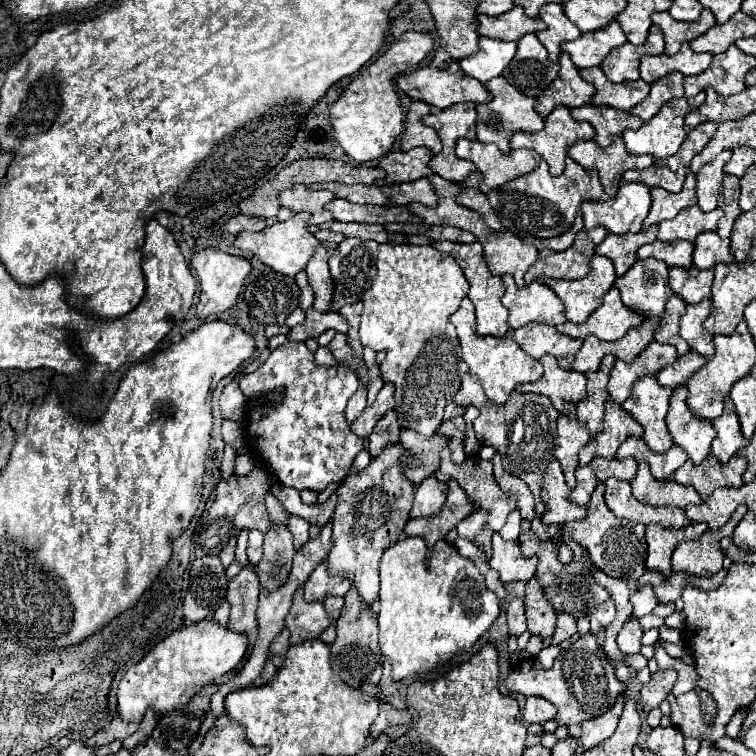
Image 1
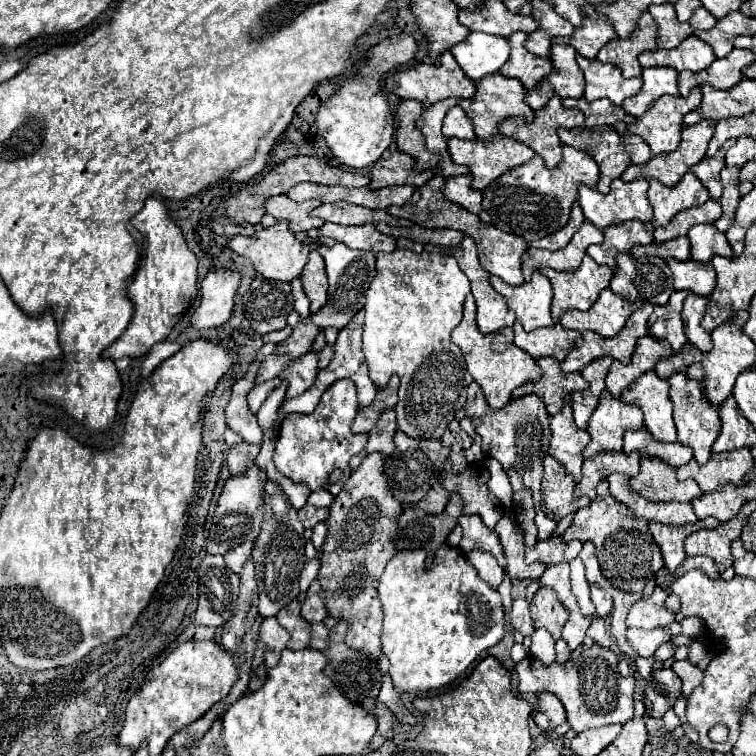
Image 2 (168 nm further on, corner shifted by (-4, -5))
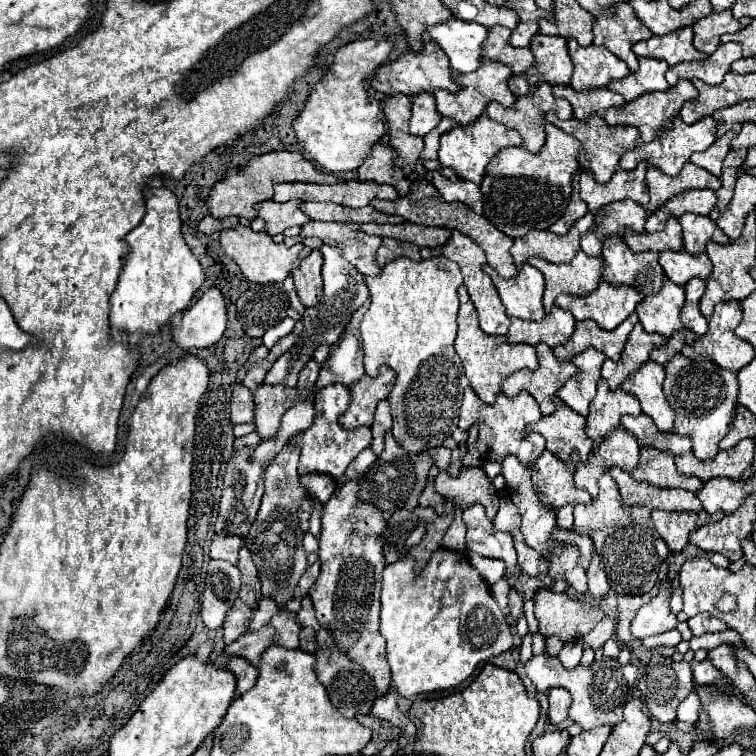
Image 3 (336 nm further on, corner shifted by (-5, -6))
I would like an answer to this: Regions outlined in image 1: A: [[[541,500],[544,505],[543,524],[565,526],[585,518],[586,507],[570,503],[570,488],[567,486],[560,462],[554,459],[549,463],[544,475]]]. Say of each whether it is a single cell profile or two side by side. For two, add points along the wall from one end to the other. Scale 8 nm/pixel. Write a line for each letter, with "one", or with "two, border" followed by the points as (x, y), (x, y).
A: one

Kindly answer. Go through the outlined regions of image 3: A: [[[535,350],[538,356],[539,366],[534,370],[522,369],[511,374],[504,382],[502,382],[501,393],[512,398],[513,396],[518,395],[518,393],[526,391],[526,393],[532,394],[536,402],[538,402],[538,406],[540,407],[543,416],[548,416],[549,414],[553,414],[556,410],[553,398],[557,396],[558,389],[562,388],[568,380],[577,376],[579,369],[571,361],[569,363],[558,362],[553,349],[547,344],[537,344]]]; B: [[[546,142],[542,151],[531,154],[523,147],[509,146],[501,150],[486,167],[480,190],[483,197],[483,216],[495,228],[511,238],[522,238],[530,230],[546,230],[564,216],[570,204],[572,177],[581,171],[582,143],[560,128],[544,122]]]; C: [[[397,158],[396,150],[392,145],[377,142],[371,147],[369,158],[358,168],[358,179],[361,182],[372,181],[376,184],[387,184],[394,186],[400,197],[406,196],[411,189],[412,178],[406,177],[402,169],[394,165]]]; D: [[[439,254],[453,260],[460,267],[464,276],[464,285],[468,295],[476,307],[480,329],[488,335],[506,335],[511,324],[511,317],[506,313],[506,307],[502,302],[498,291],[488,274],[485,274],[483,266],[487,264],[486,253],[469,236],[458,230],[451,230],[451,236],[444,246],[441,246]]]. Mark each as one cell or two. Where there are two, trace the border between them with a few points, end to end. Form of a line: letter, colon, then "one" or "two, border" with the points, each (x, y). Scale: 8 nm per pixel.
A: one
B: one
C: one
D: one

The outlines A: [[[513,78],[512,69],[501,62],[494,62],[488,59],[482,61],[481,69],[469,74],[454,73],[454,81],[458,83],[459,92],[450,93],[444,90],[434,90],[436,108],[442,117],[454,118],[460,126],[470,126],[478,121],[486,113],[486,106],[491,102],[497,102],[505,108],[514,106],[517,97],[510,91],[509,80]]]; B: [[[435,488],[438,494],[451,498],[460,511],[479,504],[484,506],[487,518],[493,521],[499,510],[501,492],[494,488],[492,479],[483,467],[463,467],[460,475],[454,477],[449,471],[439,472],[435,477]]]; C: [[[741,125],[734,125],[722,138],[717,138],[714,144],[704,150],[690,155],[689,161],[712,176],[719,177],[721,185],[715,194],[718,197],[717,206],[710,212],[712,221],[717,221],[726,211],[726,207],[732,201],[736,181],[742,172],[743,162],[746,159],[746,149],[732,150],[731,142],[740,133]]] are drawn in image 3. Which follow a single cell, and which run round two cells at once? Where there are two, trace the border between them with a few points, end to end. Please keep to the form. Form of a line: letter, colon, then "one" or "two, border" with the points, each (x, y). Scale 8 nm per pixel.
A: one
B: one
C: two, border (730, 148), (722, 162), (720, 176)

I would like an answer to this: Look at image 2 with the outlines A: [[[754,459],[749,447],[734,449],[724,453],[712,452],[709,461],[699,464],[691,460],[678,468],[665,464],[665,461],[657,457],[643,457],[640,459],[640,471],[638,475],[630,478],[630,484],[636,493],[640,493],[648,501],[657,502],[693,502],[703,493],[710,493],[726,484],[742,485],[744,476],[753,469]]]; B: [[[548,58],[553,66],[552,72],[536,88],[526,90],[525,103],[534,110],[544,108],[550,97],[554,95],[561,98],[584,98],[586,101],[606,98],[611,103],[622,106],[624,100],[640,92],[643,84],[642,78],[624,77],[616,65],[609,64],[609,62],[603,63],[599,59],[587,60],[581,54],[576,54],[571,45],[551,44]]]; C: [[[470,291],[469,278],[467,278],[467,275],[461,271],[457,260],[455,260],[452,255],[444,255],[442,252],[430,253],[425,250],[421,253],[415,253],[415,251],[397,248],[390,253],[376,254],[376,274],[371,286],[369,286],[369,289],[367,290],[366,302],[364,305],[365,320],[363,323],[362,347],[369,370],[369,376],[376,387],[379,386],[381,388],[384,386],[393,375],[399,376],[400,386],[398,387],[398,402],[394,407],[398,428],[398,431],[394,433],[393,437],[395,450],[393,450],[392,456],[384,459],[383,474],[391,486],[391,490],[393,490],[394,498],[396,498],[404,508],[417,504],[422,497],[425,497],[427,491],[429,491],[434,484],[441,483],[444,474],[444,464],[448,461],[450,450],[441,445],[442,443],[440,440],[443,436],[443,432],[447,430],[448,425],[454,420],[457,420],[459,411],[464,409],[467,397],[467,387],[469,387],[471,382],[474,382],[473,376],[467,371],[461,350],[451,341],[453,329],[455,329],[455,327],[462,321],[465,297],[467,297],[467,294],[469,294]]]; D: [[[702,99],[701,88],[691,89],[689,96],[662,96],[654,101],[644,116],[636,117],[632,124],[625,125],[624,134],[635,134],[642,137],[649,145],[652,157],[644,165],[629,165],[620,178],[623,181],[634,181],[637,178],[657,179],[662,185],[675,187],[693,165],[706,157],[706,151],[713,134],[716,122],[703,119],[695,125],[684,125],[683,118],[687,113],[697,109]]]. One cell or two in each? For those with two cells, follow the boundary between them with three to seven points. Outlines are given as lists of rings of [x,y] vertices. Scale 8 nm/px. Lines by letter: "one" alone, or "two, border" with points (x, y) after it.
A: two, border (676, 468), (675, 476), (678, 480), (691, 478), (703, 492)
B: two, border (576, 54), (575, 60), (584, 81), (582, 97)
C: two, border (398, 430), (400, 429), (412, 438), (437, 438), (439, 440)
D: two, border (683, 124), (680, 129), (680, 141), (676, 148), (669, 152), (652, 154)

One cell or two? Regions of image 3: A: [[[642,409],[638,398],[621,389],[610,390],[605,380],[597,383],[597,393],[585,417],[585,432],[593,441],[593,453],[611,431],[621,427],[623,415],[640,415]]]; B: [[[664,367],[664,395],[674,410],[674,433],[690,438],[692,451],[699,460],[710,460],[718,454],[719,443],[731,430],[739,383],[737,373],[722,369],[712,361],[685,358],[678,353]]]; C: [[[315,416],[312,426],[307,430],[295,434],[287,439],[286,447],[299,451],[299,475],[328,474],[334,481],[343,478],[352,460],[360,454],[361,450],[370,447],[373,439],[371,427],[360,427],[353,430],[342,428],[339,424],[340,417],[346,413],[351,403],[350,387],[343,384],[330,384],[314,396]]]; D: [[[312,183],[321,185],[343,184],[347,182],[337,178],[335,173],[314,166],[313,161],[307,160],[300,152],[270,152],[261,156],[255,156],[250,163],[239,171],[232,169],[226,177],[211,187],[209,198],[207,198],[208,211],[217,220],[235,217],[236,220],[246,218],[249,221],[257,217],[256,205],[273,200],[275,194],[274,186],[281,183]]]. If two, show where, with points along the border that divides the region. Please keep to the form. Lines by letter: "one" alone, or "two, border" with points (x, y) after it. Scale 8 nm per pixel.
A: one
B: one
C: one
D: one

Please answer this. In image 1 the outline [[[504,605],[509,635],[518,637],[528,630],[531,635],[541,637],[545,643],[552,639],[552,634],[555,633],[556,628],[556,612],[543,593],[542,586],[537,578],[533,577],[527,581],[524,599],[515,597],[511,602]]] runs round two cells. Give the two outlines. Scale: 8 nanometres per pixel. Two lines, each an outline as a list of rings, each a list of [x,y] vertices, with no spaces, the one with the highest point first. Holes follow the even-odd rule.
[[[535,577],[527,581],[524,610],[528,632],[541,637],[545,643],[549,642],[555,633],[556,612]]]
[[[517,598],[512,599],[511,602],[505,603],[505,612],[507,614],[507,625],[509,635],[521,636],[527,631],[525,610],[524,610],[524,599]]]

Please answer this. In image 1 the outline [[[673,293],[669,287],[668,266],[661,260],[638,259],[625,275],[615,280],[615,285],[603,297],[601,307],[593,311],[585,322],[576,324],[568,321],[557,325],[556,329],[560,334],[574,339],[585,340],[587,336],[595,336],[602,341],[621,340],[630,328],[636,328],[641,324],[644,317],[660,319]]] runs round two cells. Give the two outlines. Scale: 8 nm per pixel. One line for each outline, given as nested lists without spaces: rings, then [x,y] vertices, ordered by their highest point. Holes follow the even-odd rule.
[[[638,259],[625,275],[615,280],[615,286],[619,290],[620,298],[626,308],[641,313],[644,317],[658,319],[661,318],[667,301],[674,293],[669,287],[669,267],[656,259]]]
[[[614,285],[603,297],[601,307],[593,311],[585,322],[576,324],[568,321],[557,325],[556,329],[569,338],[585,340],[587,336],[595,336],[602,341],[615,341],[621,340],[630,328],[636,328],[643,319],[641,313],[626,308]]]

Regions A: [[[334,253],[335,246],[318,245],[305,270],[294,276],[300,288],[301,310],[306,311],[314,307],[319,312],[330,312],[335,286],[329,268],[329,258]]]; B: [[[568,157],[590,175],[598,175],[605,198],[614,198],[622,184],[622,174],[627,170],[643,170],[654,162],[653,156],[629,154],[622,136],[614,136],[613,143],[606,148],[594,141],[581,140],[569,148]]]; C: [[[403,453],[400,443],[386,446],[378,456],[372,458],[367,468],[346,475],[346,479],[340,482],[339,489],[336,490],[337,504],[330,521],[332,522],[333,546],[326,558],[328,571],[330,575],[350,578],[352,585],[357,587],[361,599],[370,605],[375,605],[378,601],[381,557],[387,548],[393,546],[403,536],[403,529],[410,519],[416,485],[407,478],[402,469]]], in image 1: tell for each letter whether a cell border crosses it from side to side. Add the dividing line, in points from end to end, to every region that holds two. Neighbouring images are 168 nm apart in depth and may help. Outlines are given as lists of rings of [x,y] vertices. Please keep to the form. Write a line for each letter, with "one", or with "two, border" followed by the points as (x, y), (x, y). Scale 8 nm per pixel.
A: two, border (305, 270), (306, 278), (314, 294), (314, 306)
B: one
C: one

